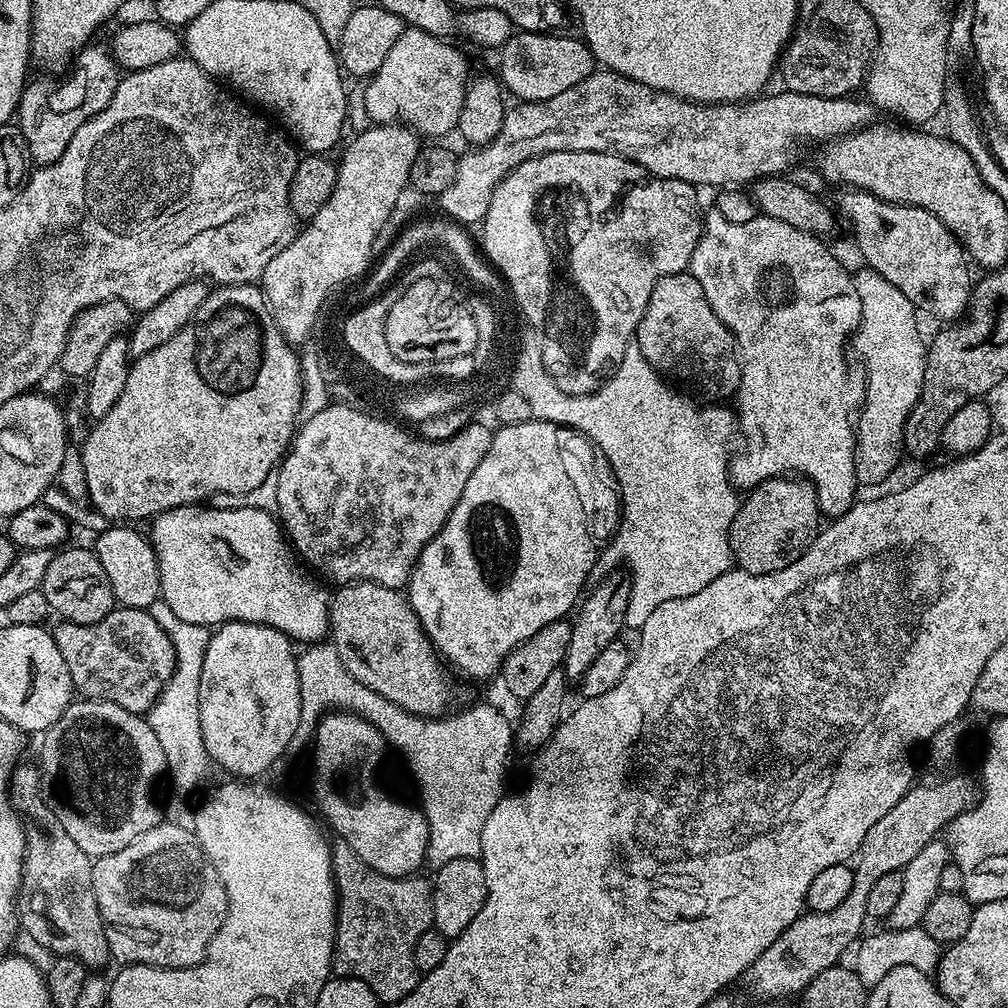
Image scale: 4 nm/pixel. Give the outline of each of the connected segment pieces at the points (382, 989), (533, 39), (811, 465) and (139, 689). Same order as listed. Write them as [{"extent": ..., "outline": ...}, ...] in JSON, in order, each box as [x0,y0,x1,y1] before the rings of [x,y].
[{"extent":[332,842,433,1006],"outline":[[[340,842],[337,845],[332,848],[332,881],[336,884],[336,945],[334,946],[334,954],[332,955],[333,973],[340,978],[351,978],[366,982],[366,986],[370,986],[370,990],[374,990],[377,1000],[388,1006],[395,1005],[397,1000],[401,1000],[403,996],[410,994],[410,990],[416,988],[418,973],[414,966],[414,942],[418,942],[418,938],[426,929],[433,927],[432,885],[427,879],[424,881],[422,878],[423,875],[420,874],[415,876],[387,876],[386,874],[378,874],[378,870],[366,866],[366,862],[362,862],[362,858],[358,858],[358,854],[354,854],[354,850],[350,850],[348,844]]]},{"extent":[498,31,594,104],"outline":[[[517,31],[499,49],[500,72],[498,79],[509,93],[512,92],[520,102],[533,104],[546,98],[554,98],[562,94],[562,90],[570,90],[570,86],[578,86],[594,70],[592,52],[583,39],[564,34],[547,32]]]},{"extent":[690,210,862,518],"outline":[[[712,210],[703,217],[704,231],[700,234],[700,241],[698,246],[694,250],[692,255],[692,263],[690,265],[690,271],[694,278],[698,278],[698,286],[702,286],[702,291],[706,293],[706,302],[710,302],[710,310],[714,310],[714,314],[718,314],[718,318],[722,318],[722,322],[727,328],[731,330],[736,339],[736,353],[740,356],[740,385],[736,391],[734,397],[734,412],[738,417],[738,432],[742,437],[744,435],[744,445],[740,448],[740,453],[733,455],[728,461],[728,478],[732,481],[733,485],[740,490],[751,490],[759,486],[764,480],[769,480],[775,476],[788,476],[789,474],[799,474],[803,479],[807,480],[811,484],[813,490],[816,492],[816,504],[820,507],[821,513],[825,517],[835,518],[846,514],[846,510],[852,507],[854,501],[857,499],[856,491],[858,491],[858,485],[856,483],[856,471],[854,470],[854,462],[856,461],[856,433],[854,431],[854,425],[850,422],[848,417],[848,411],[851,404],[851,392],[849,388],[850,381],[850,369],[847,364],[846,349],[850,343],[850,337],[853,332],[857,331],[860,327],[860,315],[862,314],[862,302],[858,298],[858,290],[856,289],[855,279],[839,264],[838,261],[832,257],[830,249],[824,245],[823,239],[811,236],[809,232],[803,232],[802,230],[794,230],[794,226],[786,226],[786,222],[778,222],[778,218],[770,218],[769,216],[757,215],[750,222],[726,222],[726,218],[722,218],[722,214],[718,214]]]},{"extent":[52,606,176,714],"outline":[[[116,606],[110,614],[106,614],[106,618],[93,624],[60,622],[57,625],[52,637],[62,654],[62,659],[66,662],[66,670],[70,670],[72,687],[81,697],[89,700],[114,702],[122,706],[122,710],[146,714],[154,706],[154,702],[160,697],[166,682],[170,682],[176,669],[174,646],[166,630],[162,630],[162,626],[154,622],[149,609]]]}]

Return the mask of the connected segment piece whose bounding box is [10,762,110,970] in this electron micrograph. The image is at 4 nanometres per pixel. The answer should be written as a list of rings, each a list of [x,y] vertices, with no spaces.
[[[21,762],[12,771],[10,795],[12,805],[26,821],[24,837],[28,845],[24,851],[24,878],[22,881],[23,900],[18,912],[19,927],[30,934],[35,941],[42,943],[55,957],[73,956],[89,970],[100,970],[104,963],[109,963],[108,939],[104,933],[104,923],[98,910],[98,902],[94,898],[94,878],[92,877],[93,857],[87,856],[66,834],[66,826],[58,822],[54,810],[44,801],[44,787],[40,781],[40,769],[35,763]]]

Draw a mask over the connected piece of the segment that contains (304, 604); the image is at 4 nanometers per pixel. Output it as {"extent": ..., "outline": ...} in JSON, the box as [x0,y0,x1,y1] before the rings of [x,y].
{"extent":[150,503,329,646],"outline":[[[203,503],[183,504],[154,517],[150,539],[158,562],[160,595],[182,622],[205,626],[219,626],[229,620],[265,624],[286,634],[293,642],[301,640],[301,645],[311,646],[329,635],[329,593],[324,593],[307,576],[309,573],[294,555],[279,519],[262,509],[260,506],[214,508]]]}

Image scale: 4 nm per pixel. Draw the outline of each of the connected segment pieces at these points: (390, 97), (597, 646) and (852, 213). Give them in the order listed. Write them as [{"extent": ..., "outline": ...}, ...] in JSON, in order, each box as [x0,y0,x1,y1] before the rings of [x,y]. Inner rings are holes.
[{"extent":[364,27,470,138],"outline":[[[405,27],[398,42],[394,42],[390,54],[386,54],[386,62],[382,62],[382,66],[378,66],[375,74],[365,83],[368,85],[364,88],[364,112],[372,119],[369,121],[373,125],[402,124],[424,138],[444,136],[447,132],[457,131],[456,123],[462,114],[464,89],[468,86],[470,71],[468,72],[467,58],[454,45],[448,43],[452,42],[431,36],[421,28]]]},{"extent":[562,570,631,681],"outline":[[[617,570],[607,576],[601,584],[595,585],[591,589],[592,593],[589,591],[579,601],[574,612],[576,620],[571,621],[570,646],[566,646],[562,665],[562,671],[569,681],[579,681],[586,670],[590,670],[590,662],[594,662],[594,658],[598,658],[598,654],[602,654],[602,650],[606,650],[610,642],[618,639],[620,631],[625,631],[624,615],[630,598],[631,584],[629,577],[623,571]]]},{"extent":[835,190,974,322],"outline":[[[844,190],[837,198],[835,207],[844,208],[848,220],[852,223],[852,232],[856,235],[856,248],[860,251],[863,263],[873,268],[886,282],[898,286],[906,298],[921,313],[929,312],[932,316],[944,320],[940,322],[956,322],[968,311],[968,300],[972,297],[974,276],[968,273],[969,261],[966,259],[964,247],[959,240],[934,214],[921,208],[911,208],[905,204],[891,204],[869,192]]]}]

